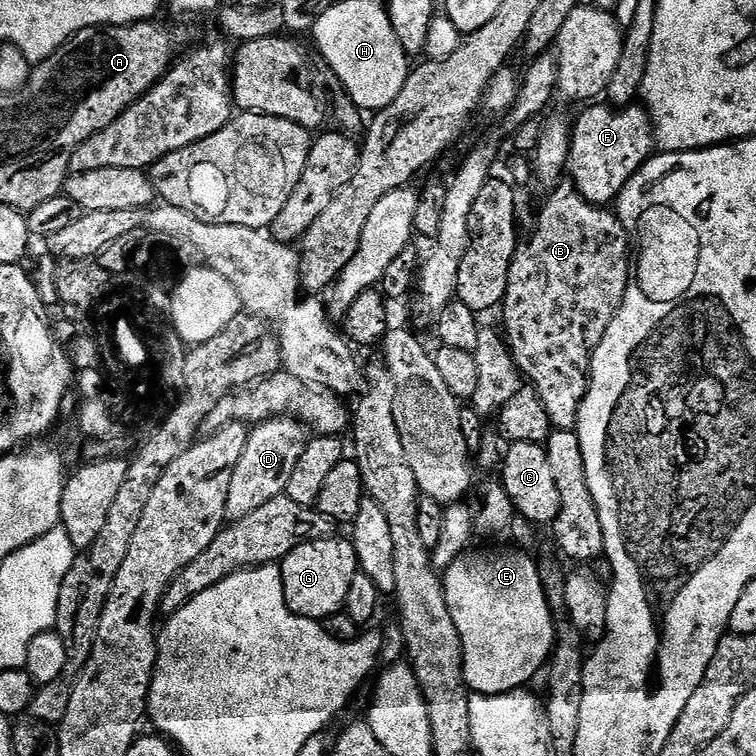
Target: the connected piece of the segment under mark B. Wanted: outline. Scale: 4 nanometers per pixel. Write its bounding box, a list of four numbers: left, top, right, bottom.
[502,182,630,430]

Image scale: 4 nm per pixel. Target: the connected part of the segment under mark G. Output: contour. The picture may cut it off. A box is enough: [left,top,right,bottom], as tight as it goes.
[279,539,358,622]

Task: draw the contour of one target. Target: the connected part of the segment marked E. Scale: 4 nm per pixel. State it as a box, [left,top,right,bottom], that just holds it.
[442,546,556,696]

